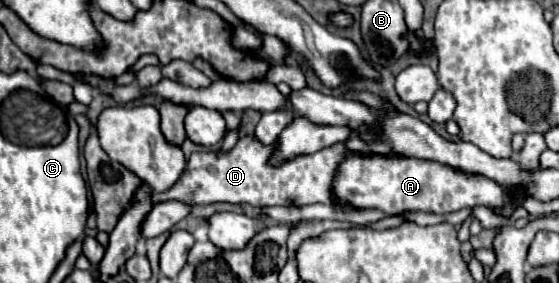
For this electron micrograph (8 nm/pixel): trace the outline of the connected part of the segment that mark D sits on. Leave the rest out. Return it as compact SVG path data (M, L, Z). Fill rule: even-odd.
M241 138L229 152L195 152L181 178L175 186L163 194L153 192L153 202L181 200L193 206L211 204L211 202L231 202L231 204L251 204L251 206L307 206L315 202L335 204L331 194L331 182L339 162L345 158L347 148L335 144L323 148L309 156L297 156L291 162L285 162L279 168L267 164L275 144L263 146L257 138Z

